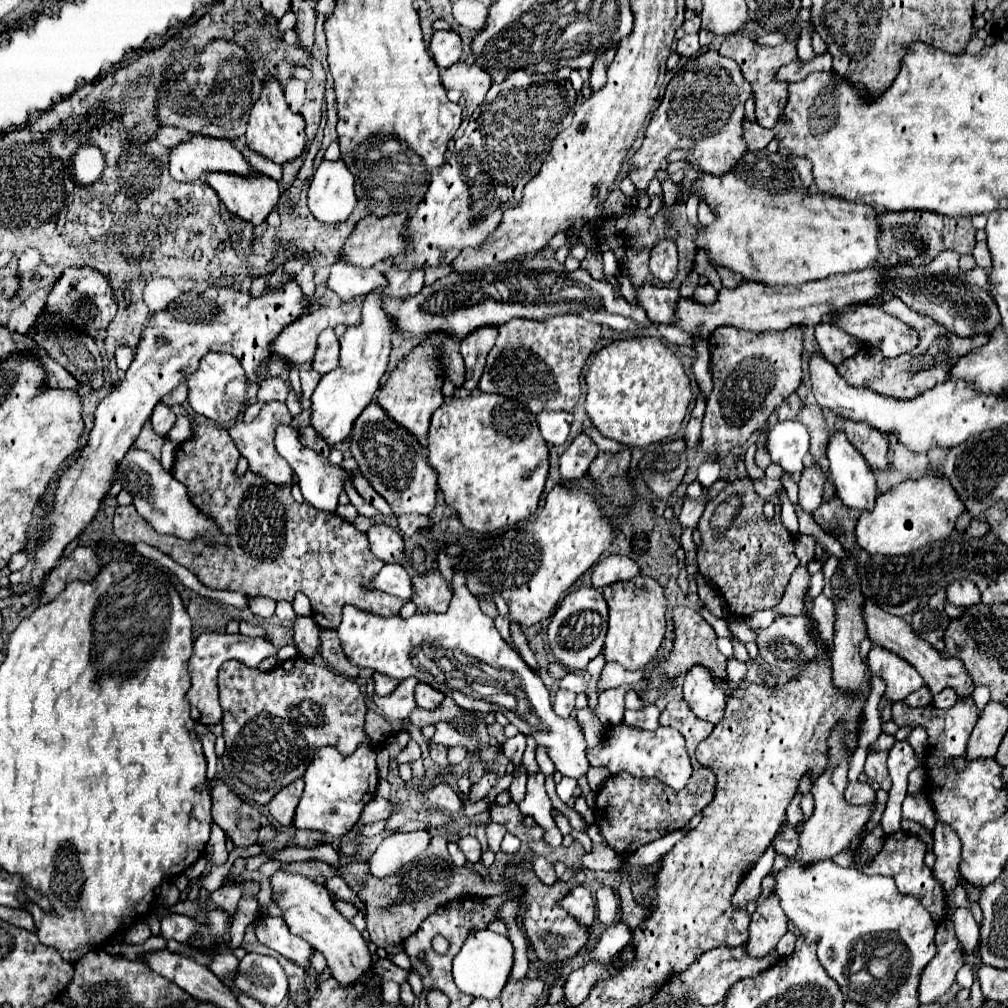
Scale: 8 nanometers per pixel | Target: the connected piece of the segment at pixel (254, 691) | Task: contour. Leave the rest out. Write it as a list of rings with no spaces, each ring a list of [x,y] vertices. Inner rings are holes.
[[[293,658],[277,664],[271,672],[247,668],[237,660],[225,662],[219,668],[219,698],[223,708],[221,726],[225,738],[225,754],[221,756],[221,762],[237,792],[257,804],[267,804],[279,788],[303,776],[319,748],[335,746],[343,754],[351,754],[359,744],[371,744],[363,732],[367,706],[359,686],[353,680],[313,662]]]

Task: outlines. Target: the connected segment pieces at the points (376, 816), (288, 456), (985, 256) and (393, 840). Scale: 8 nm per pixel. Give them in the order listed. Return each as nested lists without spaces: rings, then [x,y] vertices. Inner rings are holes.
[[[375,796],[371,800],[371,804],[367,804],[367,808],[363,810],[361,822],[379,822],[379,820],[389,820],[393,814],[393,802]]]
[[[279,424],[275,428],[275,446],[277,446],[277,452],[289,462],[289,466],[293,468],[293,472],[297,474],[299,478],[299,488],[301,488],[301,494],[303,498],[315,506],[317,510],[325,510],[325,512],[335,512],[337,510],[337,498],[339,494],[343,492],[343,478],[345,478],[345,470],[339,468],[339,466],[331,466],[327,458],[323,458],[321,454],[317,454],[315,450],[311,448],[305,448],[301,442],[299,442],[299,436],[297,436],[297,430],[287,426],[287,424]]]
[[[986,241],[975,244],[973,258],[975,258],[975,264],[977,264],[979,268],[983,268],[983,270],[989,270],[989,268],[991,268],[991,254],[989,254]]]
[[[425,828],[407,834],[395,832],[387,836],[367,862],[371,874],[385,878],[391,872],[397,872],[405,862],[417,858],[429,846],[429,842],[431,842],[431,834]]]

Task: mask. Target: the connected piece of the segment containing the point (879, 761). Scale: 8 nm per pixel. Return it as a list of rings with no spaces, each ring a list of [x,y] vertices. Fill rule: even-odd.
[[[873,752],[867,756],[865,762],[865,774],[873,778],[885,792],[891,788],[891,778],[887,772],[887,752]]]

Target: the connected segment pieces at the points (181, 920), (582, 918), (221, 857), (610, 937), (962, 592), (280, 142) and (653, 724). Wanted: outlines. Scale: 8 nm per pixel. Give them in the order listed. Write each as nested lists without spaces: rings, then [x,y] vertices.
[[[169,914],[161,920],[161,932],[163,932],[165,940],[173,938],[177,942],[185,942],[195,932],[199,932],[201,928],[203,926],[195,918],[189,918],[189,916],[183,916],[183,914]]]
[[[577,886],[573,888],[561,902],[561,908],[565,908],[581,926],[591,926],[595,920],[595,902],[587,888]]]
[[[213,822],[211,824],[211,836],[205,848],[207,858],[211,858],[211,866],[219,866],[227,860],[227,850],[225,850],[225,832]]]
[[[613,924],[609,926],[601,938],[597,940],[595,948],[589,950],[589,960],[587,964],[595,964],[595,962],[605,962],[611,956],[615,956],[615,952],[619,952],[621,948],[627,946],[627,942],[631,940],[631,930],[625,924]]]
[[[955,580],[947,586],[947,600],[955,606],[971,606],[971,604],[979,604],[981,602],[981,592],[975,584],[971,584],[969,580]]]
[[[267,80],[263,84],[261,96],[257,100],[257,104],[251,110],[251,120],[249,120],[249,128],[245,132],[245,144],[249,150],[261,154],[263,158],[277,162],[277,164],[289,164],[293,160],[297,160],[303,150],[305,150],[305,120],[301,114],[291,112],[291,108],[285,102],[281,84],[277,84],[277,80]]]
[[[651,704],[643,710],[625,710],[625,720],[623,722],[627,726],[641,728],[641,730],[657,730],[659,714],[661,714],[661,710],[655,704]]]

